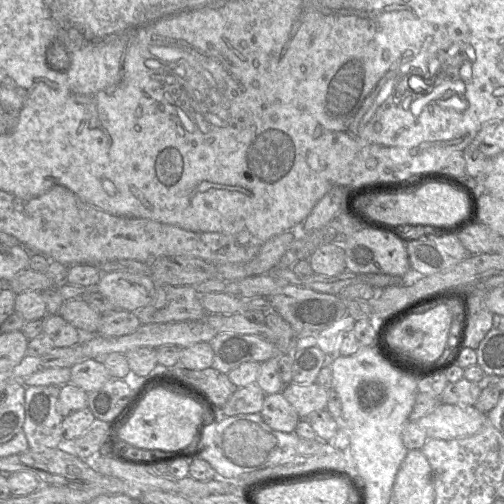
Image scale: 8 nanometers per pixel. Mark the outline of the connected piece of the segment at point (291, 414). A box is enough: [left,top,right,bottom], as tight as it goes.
[260,392,301,433]

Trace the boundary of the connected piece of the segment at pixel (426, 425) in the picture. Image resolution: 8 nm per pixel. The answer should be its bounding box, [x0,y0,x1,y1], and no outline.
[416,403,489,440]

